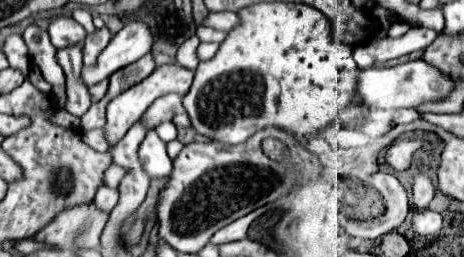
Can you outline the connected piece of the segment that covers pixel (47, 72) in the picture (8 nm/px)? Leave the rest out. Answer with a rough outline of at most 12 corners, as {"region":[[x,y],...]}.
{"region":[[33,24],[23,32],[31,62],[55,84],[55,106],[65,104],[65,76],[49,34]]}

